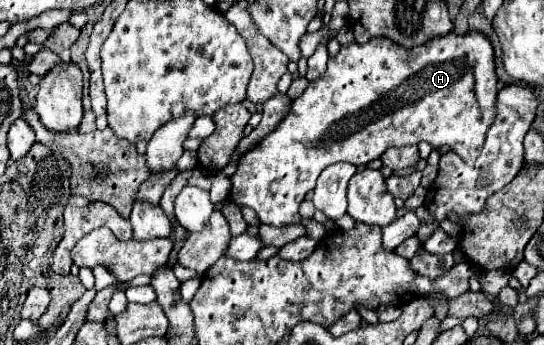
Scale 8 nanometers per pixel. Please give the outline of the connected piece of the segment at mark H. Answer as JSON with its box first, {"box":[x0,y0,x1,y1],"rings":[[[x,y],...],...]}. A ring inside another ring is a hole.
{"box":[231,32,497,240],"rings":[[[449,32],[447,36],[435,36],[427,40],[427,44],[415,48],[403,48],[387,38],[371,38],[365,44],[351,42],[341,46],[341,50],[329,58],[325,74],[309,82],[307,90],[291,102],[291,110],[279,126],[241,156],[239,168],[231,176],[231,200],[237,206],[253,208],[261,224],[285,226],[299,222],[309,228],[311,238],[321,240],[325,236],[325,226],[301,218],[299,204],[305,194],[315,188],[315,180],[327,166],[335,162],[349,162],[353,166],[367,164],[391,146],[401,148],[419,142],[429,142],[433,148],[449,146],[467,164],[473,164],[481,154],[485,134],[495,120],[497,82],[495,52],[483,32]],[[477,84],[487,86],[487,120],[483,120],[483,110],[477,100]]]}

